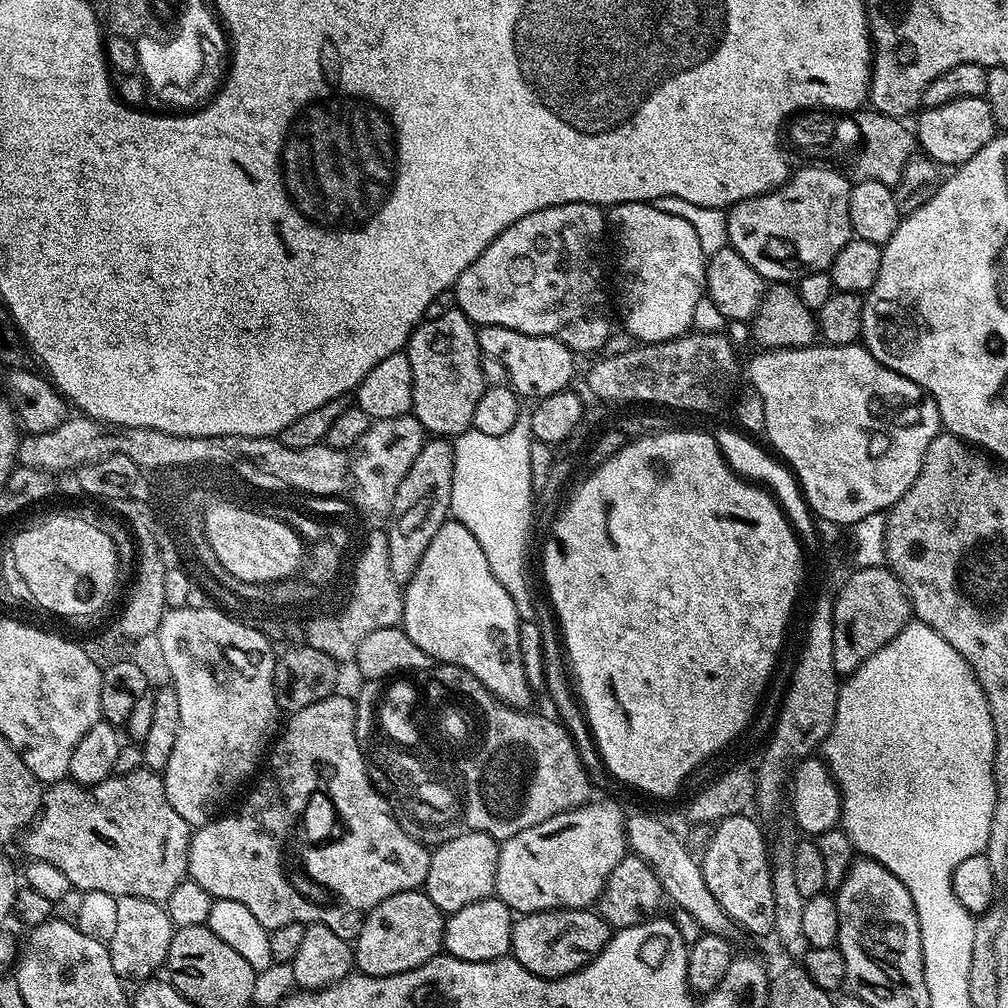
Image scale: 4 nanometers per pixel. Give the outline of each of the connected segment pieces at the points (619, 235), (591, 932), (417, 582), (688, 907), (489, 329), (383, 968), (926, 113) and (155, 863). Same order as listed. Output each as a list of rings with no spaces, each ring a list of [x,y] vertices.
[[[630,202],[629,204],[615,205],[607,213],[607,223],[616,231],[616,260],[620,263],[620,304],[624,307],[624,328],[623,331],[631,336],[633,341],[645,344],[657,344],[663,340],[673,340],[676,336],[683,336],[685,332],[693,327],[695,307],[700,299],[706,296],[705,276],[707,274],[706,257],[702,250],[702,242],[698,242],[698,234],[694,234],[694,226],[686,222],[686,218],[678,218],[678,214],[666,214],[659,206],[652,202],[639,204]]]
[[[558,908],[530,912],[513,921],[511,955],[536,977],[556,980],[582,970],[608,945],[614,935],[600,913],[588,908]]]
[[[455,518],[449,520],[434,534],[434,542],[426,546],[426,554],[422,554],[422,562],[418,562],[418,570],[414,570],[414,578],[403,589],[404,633],[414,642],[414,646],[426,650],[433,661],[442,664],[457,664],[462,670],[470,670],[482,686],[486,686],[499,700],[505,704],[528,710],[533,707],[534,693],[528,684],[526,674],[522,670],[522,654],[518,646],[518,630],[521,618],[514,606],[514,598],[506,594],[506,589],[498,578],[494,578],[494,570],[490,570],[490,562],[486,562],[486,554],[482,554],[482,546],[478,546],[478,538],[466,530]]]
[[[656,816],[627,817],[624,832],[628,835],[628,848],[631,855],[641,856],[654,870],[660,883],[660,891],[665,897],[673,900],[676,908],[686,910],[688,914],[702,926],[705,932],[713,932],[715,936],[731,937],[734,931],[732,920],[718,906],[718,898],[710,894],[706,886],[706,878],[700,869],[700,861],[686,845],[680,841],[680,836],[668,824],[663,824]]]
[[[483,326],[476,337],[483,355],[503,362],[509,385],[525,401],[541,400],[550,394],[563,392],[571,385],[568,383],[576,372],[577,357],[566,345],[558,342],[558,338],[522,334],[518,330],[506,330],[506,326]]]
[[[427,891],[399,892],[386,902],[378,902],[374,910],[365,918],[364,925],[354,941],[354,964],[366,976],[393,976],[399,972],[409,972],[422,966],[441,951],[444,942],[444,922],[446,916],[434,902],[430,902]]]
[[[979,96],[958,98],[946,106],[924,108],[919,113],[920,121],[914,124],[914,135],[923,155],[941,166],[959,166],[974,158],[982,146],[986,146],[997,135],[998,127],[991,114],[987,100]]]
[[[147,770],[124,776],[111,775],[107,780],[90,786],[78,784],[71,778],[47,785],[40,815],[32,821],[23,837],[24,848],[32,860],[58,866],[73,889],[81,893],[105,891],[115,897],[134,895],[159,902],[166,901],[174,888],[188,876],[189,839],[190,826],[182,814],[170,806],[163,779]]]

